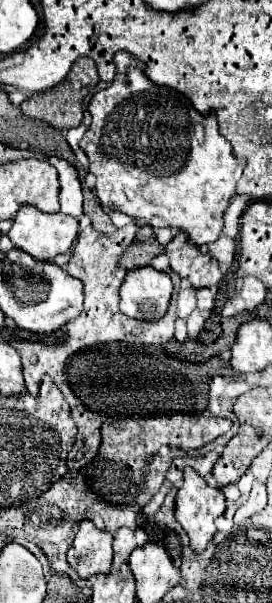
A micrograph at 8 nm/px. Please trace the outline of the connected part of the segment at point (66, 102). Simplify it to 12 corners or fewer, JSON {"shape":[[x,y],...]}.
{"shape":[[77,59],[49,91],[23,101],[27,117],[55,129],[81,123],[97,87],[95,61]]}

